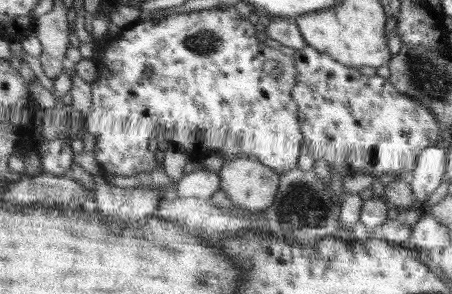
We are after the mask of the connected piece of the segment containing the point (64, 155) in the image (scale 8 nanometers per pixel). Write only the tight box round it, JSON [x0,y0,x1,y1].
[38,138,73,176]

